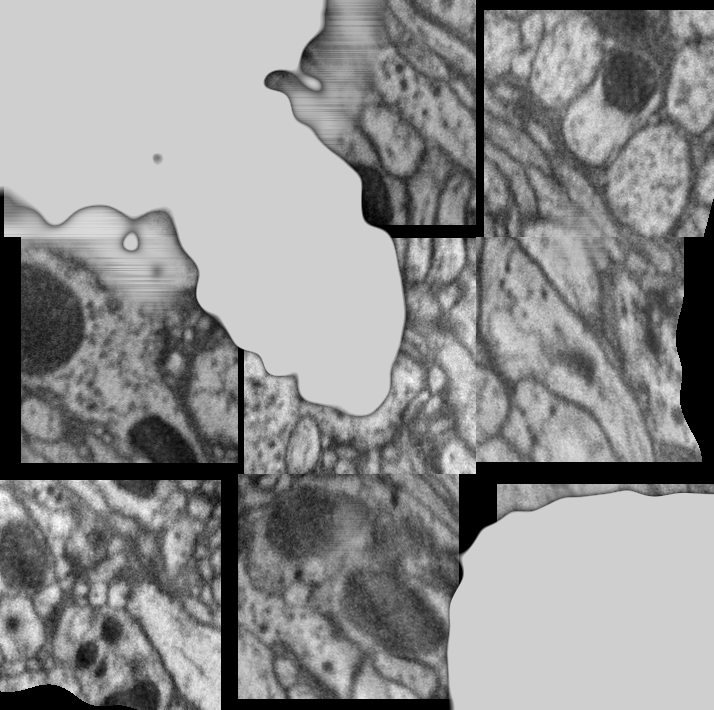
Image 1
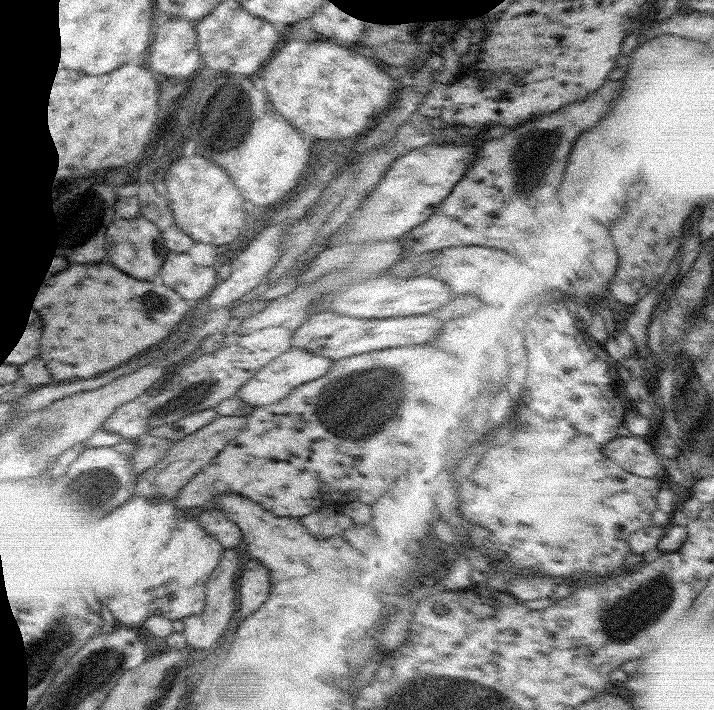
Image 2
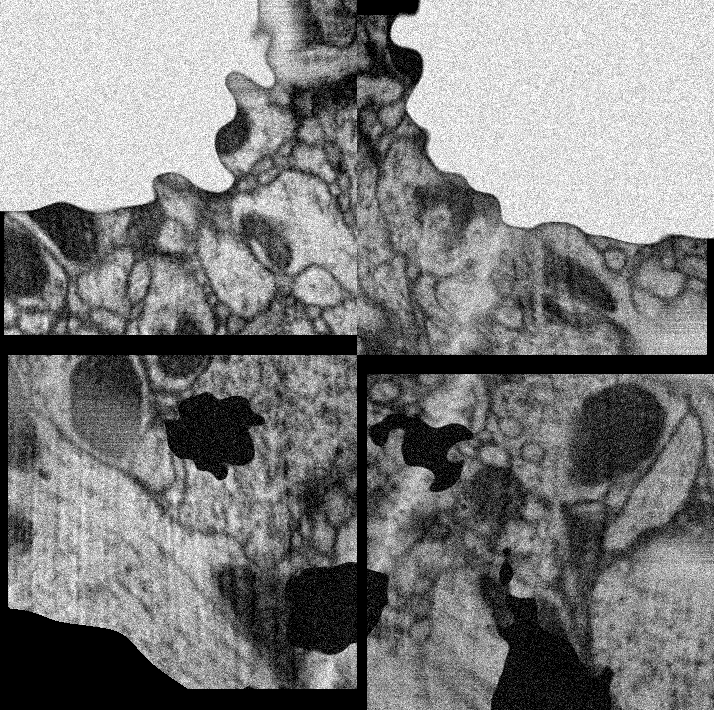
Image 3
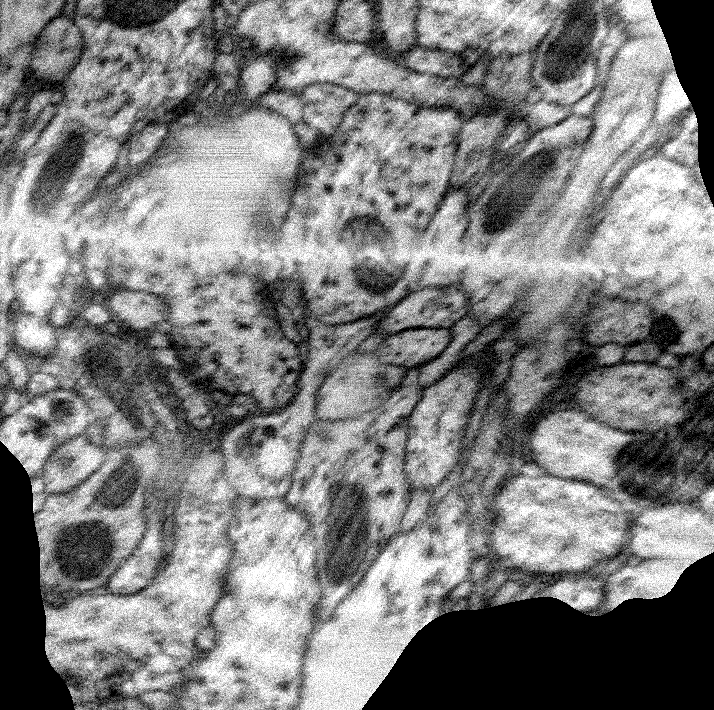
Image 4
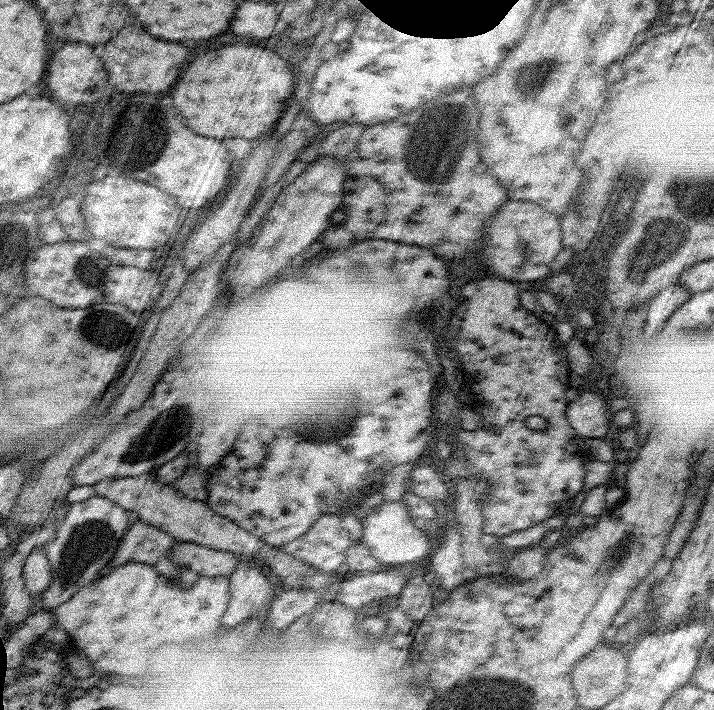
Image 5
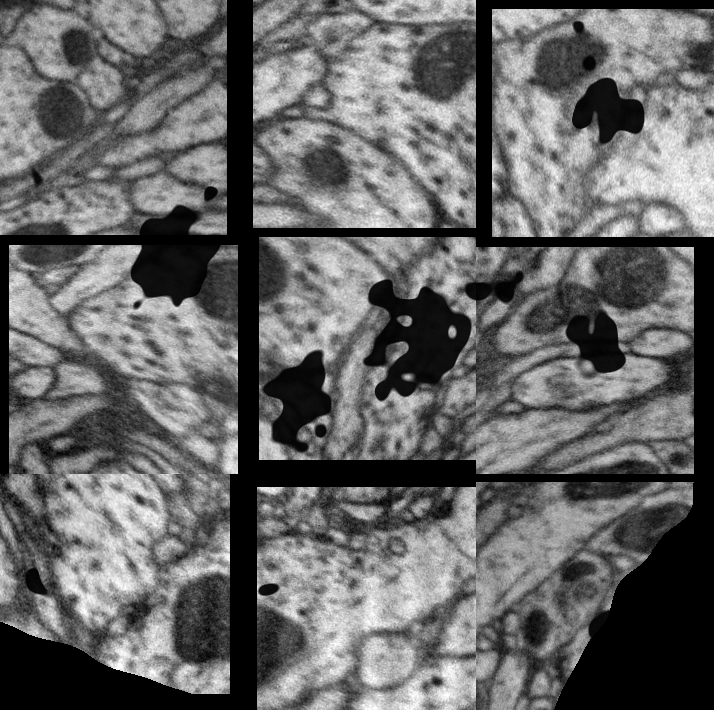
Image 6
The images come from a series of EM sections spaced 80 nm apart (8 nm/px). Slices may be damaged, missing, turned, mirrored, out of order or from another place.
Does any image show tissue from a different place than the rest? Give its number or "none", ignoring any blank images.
3

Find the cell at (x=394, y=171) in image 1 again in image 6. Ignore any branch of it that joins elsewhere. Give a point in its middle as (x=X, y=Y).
(x=115, y=263)

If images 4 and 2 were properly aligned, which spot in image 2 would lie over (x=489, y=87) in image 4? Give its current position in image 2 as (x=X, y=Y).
(x=174, y=487)

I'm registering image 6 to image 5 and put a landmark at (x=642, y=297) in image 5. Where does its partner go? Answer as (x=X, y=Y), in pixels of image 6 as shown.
(x=534, y=338)

